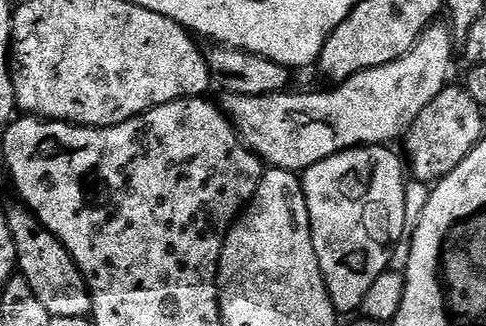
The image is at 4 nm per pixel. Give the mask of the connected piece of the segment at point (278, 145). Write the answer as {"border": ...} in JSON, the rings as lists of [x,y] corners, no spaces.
{"border":[[[440,22],[432,23],[430,28],[423,31],[423,36],[418,40],[411,50],[404,54],[401,58],[397,58],[393,62],[389,62],[385,66],[377,66],[370,68],[364,72],[359,72],[355,76],[351,76],[348,80],[342,81],[332,92],[293,92],[293,90],[286,90],[281,92],[274,92],[268,96],[238,96],[236,94],[227,94],[224,100],[221,100],[221,107],[227,113],[227,119],[235,125],[236,132],[239,133],[244,144],[263,161],[264,165],[273,168],[287,168],[296,174],[302,173],[308,168],[312,168],[317,162],[321,162],[325,158],[329,158],[338,152],[344,152],[350,148],[362,148],[364,146],[383,146],[388,142],[387,140],[395,140],[404,135],[412,126],[415,119],[421,114],[421,110],[425,110],[425,106],[429,106],[429,102],[433,102],[433,98],[437,98],[437,94],[441,94],[443,88],[448,87],[451,76],[451,59],[455,56],[455,47],[457,41],[453,35],[452,29],[446,23]]]}

